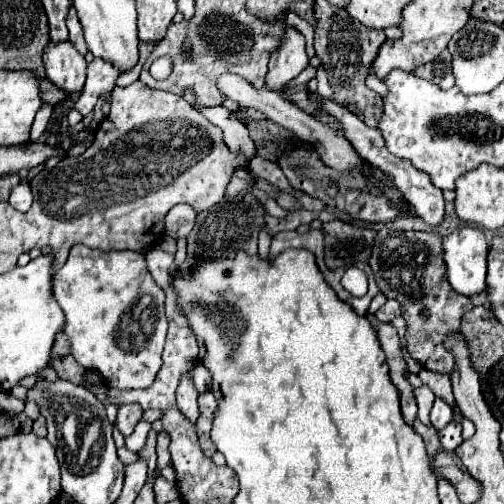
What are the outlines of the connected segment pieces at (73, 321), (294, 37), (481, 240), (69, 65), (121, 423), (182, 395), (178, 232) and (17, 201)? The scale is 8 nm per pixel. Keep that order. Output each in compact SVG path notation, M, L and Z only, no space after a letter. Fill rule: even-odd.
M77 245L69 251L67 263L53 277L53 297L57 299L59 307L65 313L63 329L71 339L71 351L77 363L81 363L85 369L95 369L105 379L107 387L113 387L113 389L147 389L153 385L153 379L161 369L161 353L163 353L165 335L167 335L167 317L163 309L165 293L161 291L161 287L157 287L157 283L149 275L145 267L145 255L137 251L103 253L103 251L93 251L89 247ZM141 295L151 295L155 301L155 315L151 319L151 325L143 327L141 339L135 337L137 341L115 341L117 335L121 335L117 333L121 319L133 309L133 305L139 301Z
M287 27L283 45L273 51L269 59L269 71L265 77L265 85L271 91L285 91L287 83L295 79L309 65L309 57L305 53L305 39L293 27Z
M459 227L443 237L443 261L449 283L457 293L467 297L483 293L487 253L487 235L477 227Z
M49 43L43 55L45 75L47 79L67 91L67 93L81 93L85 85L85 57L73 47L73 43Z
M137 403L119 407L115 423L117 423L117 429L123 433L123 437L129 437L133 433L135 425L141 421L141 415L143 415L143 409Z
M183 373L181 375L181 381L179 381L179 387L177 387L177 407L183 411L185 417L189 417L191 421L197 421L199 417L199 409L197 409L197 389L193 385L193 379L191 379L191 373Z
M179 205L173 207L173 211L169 213L169 217L165 219L165 227L167 227L167 235L171 237L187 237L189 231L195 225L195 211L189 205Z
M21 181L17 187L13 187L9 203L17 209L17 211L27 211L33 203L33 195L31 195L31 187L27 181Z

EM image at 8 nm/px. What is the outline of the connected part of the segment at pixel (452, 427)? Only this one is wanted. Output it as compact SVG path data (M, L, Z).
M453 421L453 423L449 423L449 427L445 427L445 431L439 431L439 441L441 441L441 449L443 451L453 453L463 443L461 423Z

